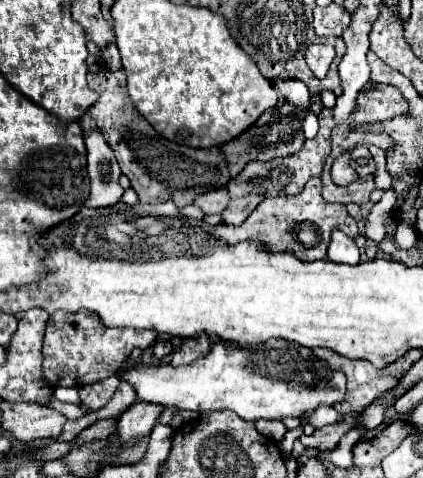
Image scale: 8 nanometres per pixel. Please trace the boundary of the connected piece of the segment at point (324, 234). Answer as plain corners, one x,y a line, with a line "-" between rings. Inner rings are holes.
313,177
307,181
305,189
299,195
293,197
275,197
263,201
243,225
231,227
231,225
217,225
215,233
227,241
227,243
237,243
237,241
263,241
271,245
275,251
291,251
303,261
313,261
313,259
327,259
327,245
333,229
341,229
347,233
351,239
359,235
357,221
347,213
347,207
339,203
327,203
321,197
321,179

